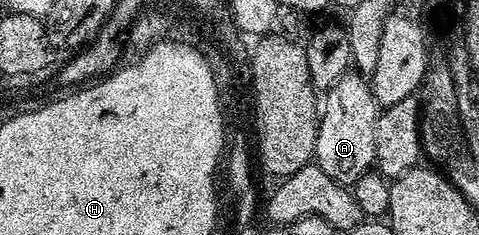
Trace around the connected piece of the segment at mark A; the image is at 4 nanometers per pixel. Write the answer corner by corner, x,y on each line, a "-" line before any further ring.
349,72
343,74
322,98
322,109
320,110
320,131
316,141
315,165
326,172
335,182
341,182
342,185
351,187
353,183
359,181
364,174
373,169
376,161
376,149
374,148
374,128
380,119
381,107
376,105
372,95
372,87
369,79
359,72

